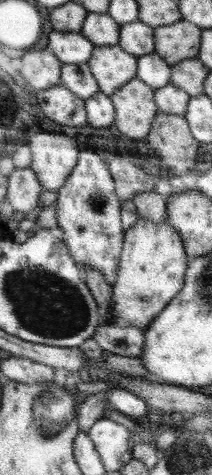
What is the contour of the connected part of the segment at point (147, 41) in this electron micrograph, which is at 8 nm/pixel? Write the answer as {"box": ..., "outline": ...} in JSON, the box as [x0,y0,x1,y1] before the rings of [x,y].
{"box":[117,20,155,56],"outline":[[[140,20],[122,24],[117,45],[135,56],[152,54],[155,51],[154,30]]]}

